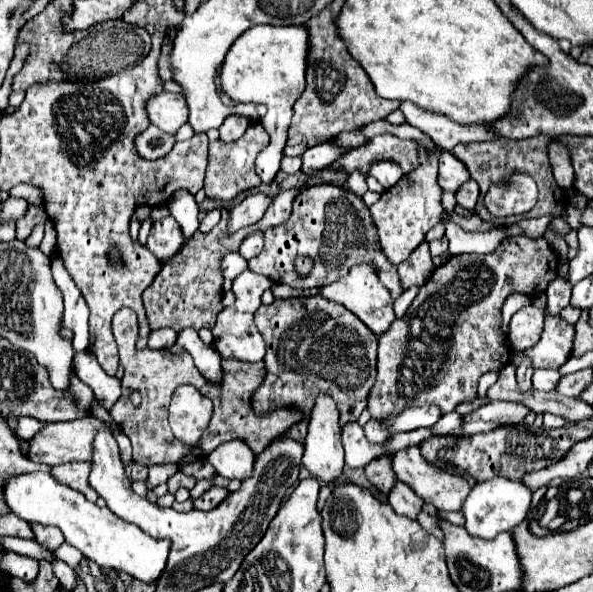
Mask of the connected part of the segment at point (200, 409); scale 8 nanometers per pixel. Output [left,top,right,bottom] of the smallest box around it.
[169,385,211,469]

